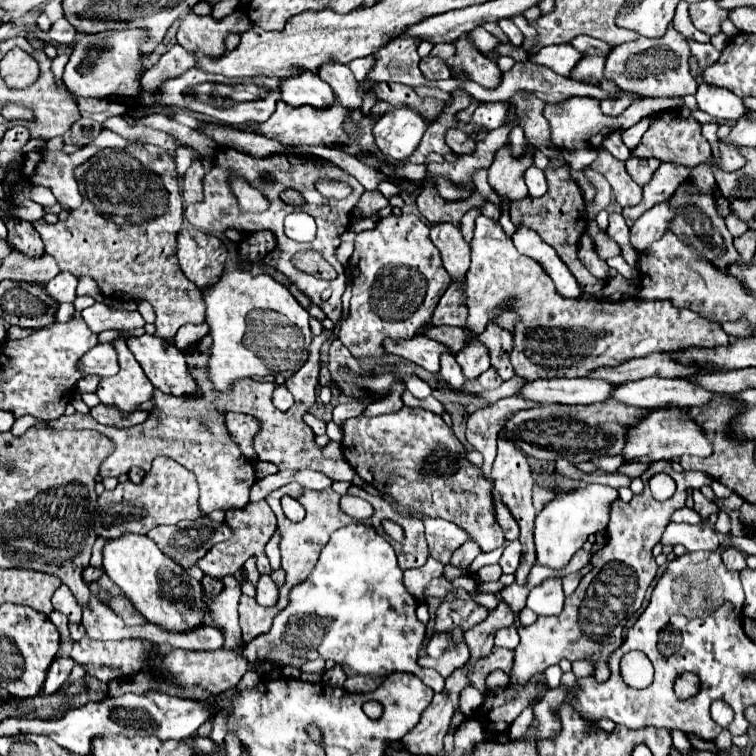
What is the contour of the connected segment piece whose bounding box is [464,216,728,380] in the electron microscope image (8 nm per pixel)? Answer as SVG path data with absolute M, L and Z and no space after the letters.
M488 216L476 218L476 232L472 238L472 264L466 274L466 308L468 322L466 326L482 330L488 322L488 312L494 306L508 306L518 310L522 320L514 330L514 350L512 366L516 376L524 380L536 378L580 378L586 376L592 368L598 366L616 366L630 358L642 358L652 352L668 352L684 346L718 346L726 344L728 336L718 322L710 322L704 316L698 316L690 308L676 308L666 302L644 302L640 298L602 302L602 300L578 300L562 298L556 292L554 282L544 274L542 266L528 256L522 256L512 238L504 232L498 220Z

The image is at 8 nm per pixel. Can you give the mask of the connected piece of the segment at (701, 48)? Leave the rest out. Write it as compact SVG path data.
M686 39L692 54L698 60L697 76L700 76L702 70L713 64L720 57L721 52L717 51L711 43L698 43L691 39Z

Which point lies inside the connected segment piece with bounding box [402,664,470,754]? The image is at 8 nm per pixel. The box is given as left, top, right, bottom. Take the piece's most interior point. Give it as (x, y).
(426, 738)

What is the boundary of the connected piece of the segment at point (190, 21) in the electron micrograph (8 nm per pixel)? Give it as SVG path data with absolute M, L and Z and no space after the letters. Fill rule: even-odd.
M194 10L186 12L180 20L178 42L186 50L196 50L196 56L222 56L224 40L230 32L246 32L252 28L244 10L228 14L228 18L214 20L214 16L200 16Z

